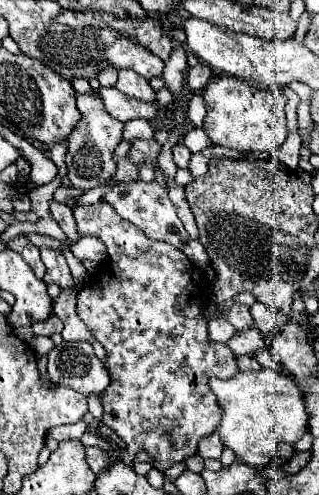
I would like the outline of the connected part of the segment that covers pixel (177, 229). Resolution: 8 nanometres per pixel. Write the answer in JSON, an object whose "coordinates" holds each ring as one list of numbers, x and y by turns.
{"coordinates":[[158,182,116,184,102,196,102,202,110,204,124,220,128,220,134,226,138,226,140,230,144,230,144,234,148,234,152,240,162,240,162,242,168,242,168,244,176,246,178,250,182,250,196,266,210,264,210,258,208,258,204,246,198,240,190,238,190,234,184,230,180,218,176,216,176,208,172,206,172,202,168,198,168,190,162,188]]}

